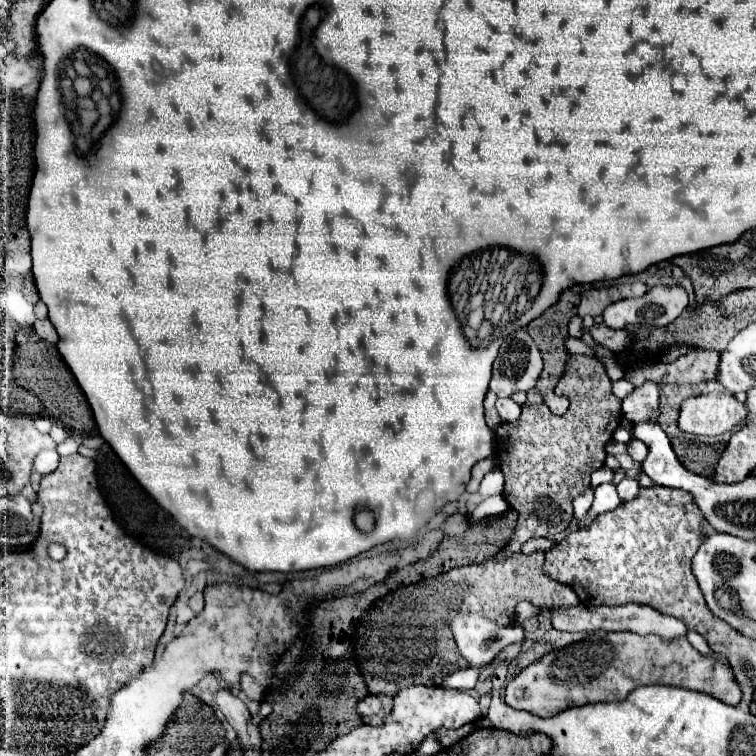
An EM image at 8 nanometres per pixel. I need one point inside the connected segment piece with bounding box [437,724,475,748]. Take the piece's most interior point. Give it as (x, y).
(447, 737)

